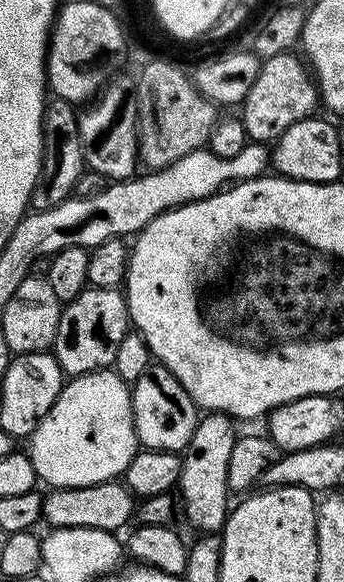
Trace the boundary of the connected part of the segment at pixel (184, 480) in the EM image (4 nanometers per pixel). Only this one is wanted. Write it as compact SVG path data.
M206 412L198 420L189 446L183 450L181 457L179 497L183 502L183 517L186 517L195 528L201 529L197 531L202 534L217 533L224 526L227 516L227 506L231 501L227 467L231 463L231 447L235 447L239 436L238 430L233 430L233 425L234 418L227 413Z

